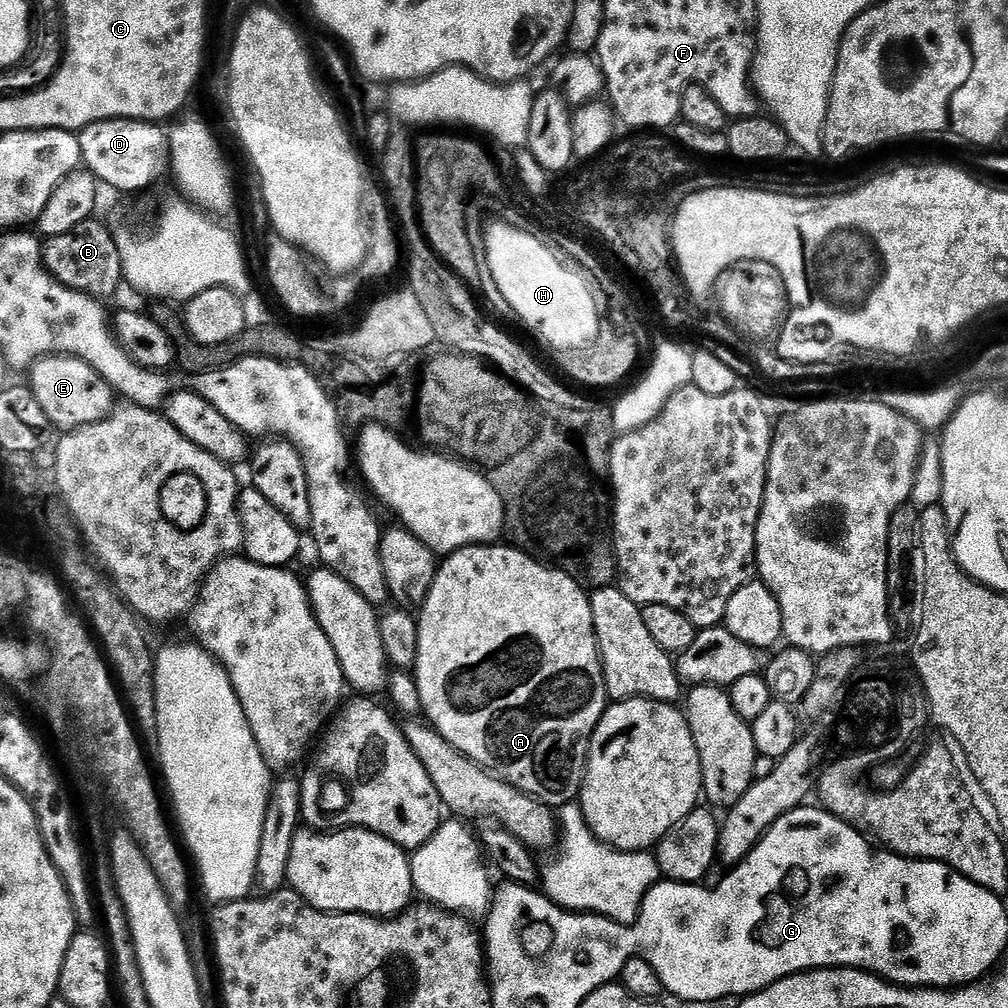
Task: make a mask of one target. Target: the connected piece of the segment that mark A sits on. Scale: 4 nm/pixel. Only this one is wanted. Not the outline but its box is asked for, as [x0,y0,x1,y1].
[414,542,610,806]

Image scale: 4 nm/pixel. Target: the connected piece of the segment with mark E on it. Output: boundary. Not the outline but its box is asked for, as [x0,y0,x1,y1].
[30,356,114,432]

